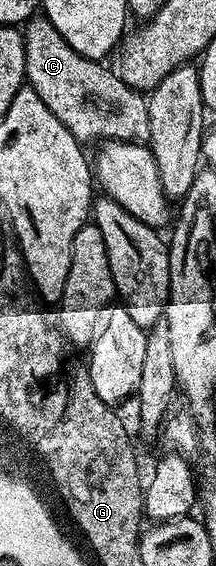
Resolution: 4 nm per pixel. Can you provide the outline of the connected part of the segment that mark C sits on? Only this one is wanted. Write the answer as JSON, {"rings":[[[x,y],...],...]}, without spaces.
{"rings":[[[31,16],[24,25],[22,41],[26,55],[26,84],[40,94],[40,102],[60,118],[62,125],[79,142],[89,146],[93,140],[149,141],[147,97],[139,89],[127,86],[115,69],[113,72],[105,68],[105,63],[76,54],[76,50],[60,38],[60,32],[52,26],[49,16]]]}

